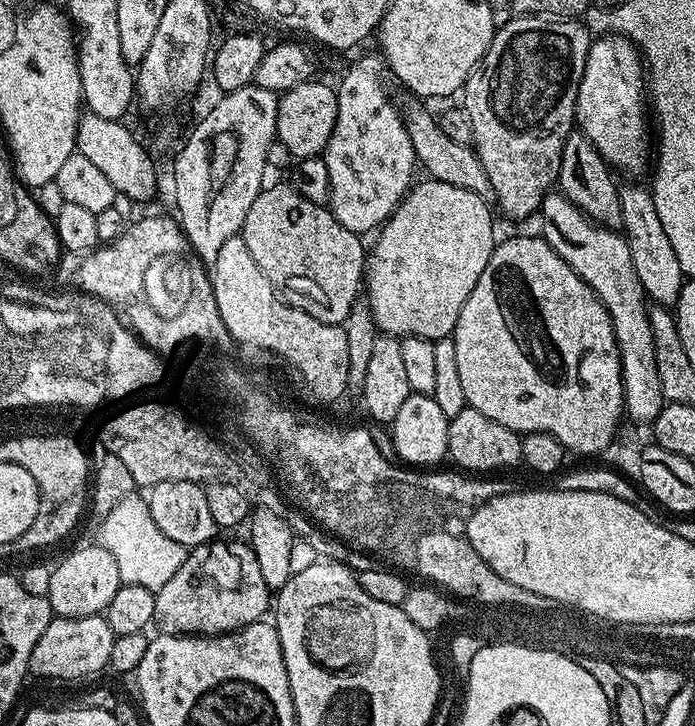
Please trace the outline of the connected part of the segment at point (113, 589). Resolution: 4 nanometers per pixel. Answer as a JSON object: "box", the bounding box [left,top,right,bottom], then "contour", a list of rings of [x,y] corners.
{"box":[47,542,120,618],"contour":[[[92,542],[85,548],[76,548],[60,565],[55,565],[50,574],[50,590],[47,597],[56,616],[65,616],[66,618],[86,618],[87,616],[98,616],[105,612],[113,600],[114,594],[118,594],[120,589],[120,575],[118,574],[118,565],[114,562],[114,554],[106,550],[98,542]]]}

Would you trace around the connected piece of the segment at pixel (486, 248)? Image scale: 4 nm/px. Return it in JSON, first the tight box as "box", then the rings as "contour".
{"box":[363,178,498,342],"contour":[[[424,178],[421,184],[420,181],[413,183],[408,190],[408,195],[393,210],[392,217],[379,229],[375,237],[377,240],[370,244],[370,251],[366,256],[363,287],[366,289],[366,296],[368,292],[366,302],[372,311],[377,329],[381,333],[397,338],[417,336],[435,342],[455,332],[458,314],[462,314],[462,306],[466,306],[466,298],[470,298],[470,290],[474,290],[478,278],[482,278],[482,270],[486,270],[486,262],[490,262],[490,254],[498,243],[498,235],[496,236],[495,230],[492,229],[492,212],[488,209],[488,203],[485,197],[474,194],[470,190],[462,190],[462,186],[450,186],[450,182],[438,182],[431,178]]]}

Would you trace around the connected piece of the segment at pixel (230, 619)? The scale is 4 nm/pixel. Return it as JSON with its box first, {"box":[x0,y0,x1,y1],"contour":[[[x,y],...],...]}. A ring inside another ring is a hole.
{"box":[152,538,270,636],"contour":[[[213,538],[206,544],[200,544],[191,549],[182,562],[178,574],[166,582],[155,592],[154,618],[152,624],[157,633],[165,636],[222,636],[229,632],[239,632],[248,624],[257,623],[264,611],[270,608],[270,590],[262,579],[262,569],[258,566],[258,558],[254,558],[251,543],[238,544],[234,540]]]}

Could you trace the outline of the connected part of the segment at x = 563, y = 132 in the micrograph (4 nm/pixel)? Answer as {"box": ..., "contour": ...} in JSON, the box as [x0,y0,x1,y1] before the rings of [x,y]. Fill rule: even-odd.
{"box":[462,16,594,220],"contour":[[[516,16],[497,27],[494,38],[486,50],[486,54],[479,60],[472,73],[466,78],[462,89],[462,107],[464,113],[470,118],[472,127],[471,147],[475,148],[482,166],[486,170],[486,178],[490,178],[492,196],[500,203],[500,208],[512,220],[524,220],[527,216],[535,217],[540,211],[540,204],[554,185],[560,179],[560,167],[562,166],[562,150],[566,146],[566,138],[574,130],[576,124],[576,99],[578,98],[578,86],[582,82],[582,74],[586,70],[586,58],[594,39],[593,33],[588,31],[587,24],[576,18],[545,18],[543,16]]]}

